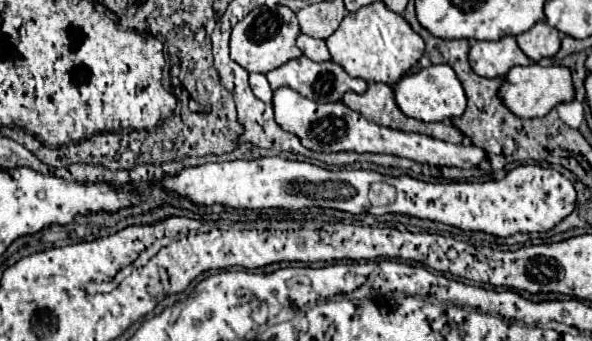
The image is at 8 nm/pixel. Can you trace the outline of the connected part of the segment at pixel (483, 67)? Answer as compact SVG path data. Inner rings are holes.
M514 36L496 42L470 40L470 66L484 78L502 78L512 66L528 66L532 60L518 48Z

